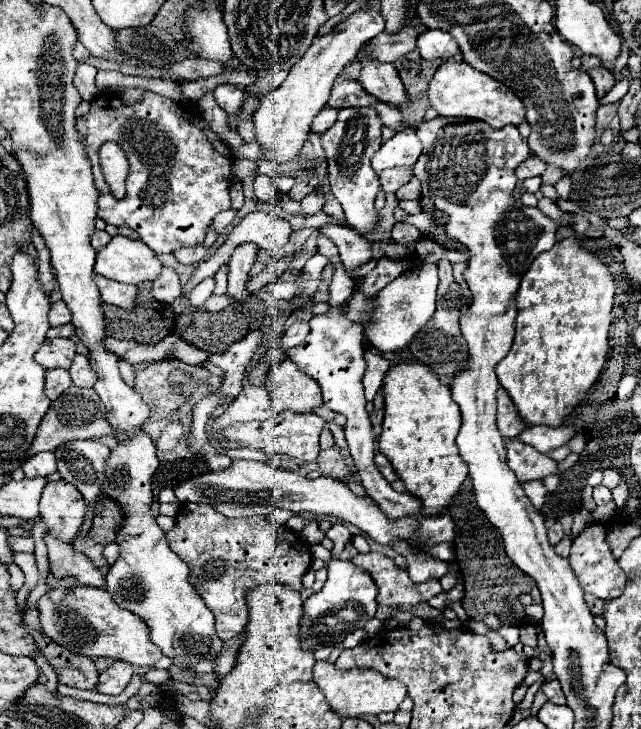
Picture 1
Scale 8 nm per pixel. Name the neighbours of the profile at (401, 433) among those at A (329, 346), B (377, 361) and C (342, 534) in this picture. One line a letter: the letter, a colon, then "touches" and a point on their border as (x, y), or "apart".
A: touches (420, 506)
B: touches (384, 376)
C: apart

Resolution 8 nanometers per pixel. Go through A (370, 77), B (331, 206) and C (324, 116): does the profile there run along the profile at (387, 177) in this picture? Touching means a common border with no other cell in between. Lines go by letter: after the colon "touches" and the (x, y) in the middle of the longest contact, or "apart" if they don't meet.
A: apart
B: apart
C: apart

